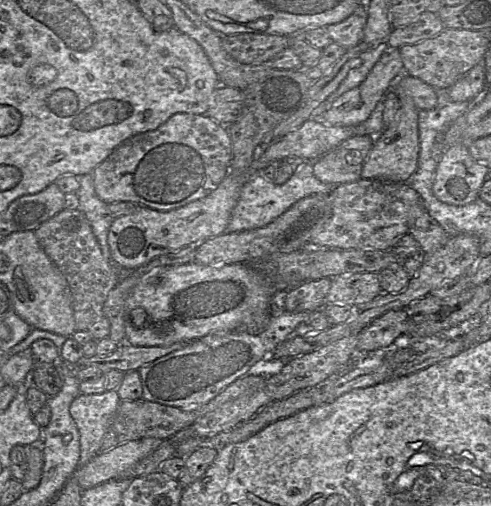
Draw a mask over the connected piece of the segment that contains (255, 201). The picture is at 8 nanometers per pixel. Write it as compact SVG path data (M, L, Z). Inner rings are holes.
M304 161L293 172L292 176L282 185L267 180L261 172L256 172L244 184L231 217L226 232L241 232L262 228L285 213L294 203L302 198L322 193L328 194L334 186L321 182L313 173L311 161Z

